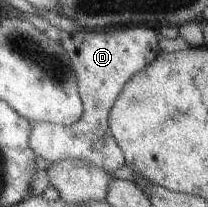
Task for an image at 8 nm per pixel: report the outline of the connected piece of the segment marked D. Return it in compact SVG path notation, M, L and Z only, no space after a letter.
M34 16L26 19L32 22L34 28L44 32L50 42L58 42L62 46L76 74L76 86L83 104L83 115L78 122L70 126L59 127L57 124L50 123L32 125L28 134L30 150L50 163L80 160L84 164L92 164L106 172L120 168L125 164L124 155L110 134L107 114L128 78L150 64L158 56L158 52L162 51L158 46L159 36L152 28L142 24L132 24L116 30L83 30L68 34L44 19L40 20Z

